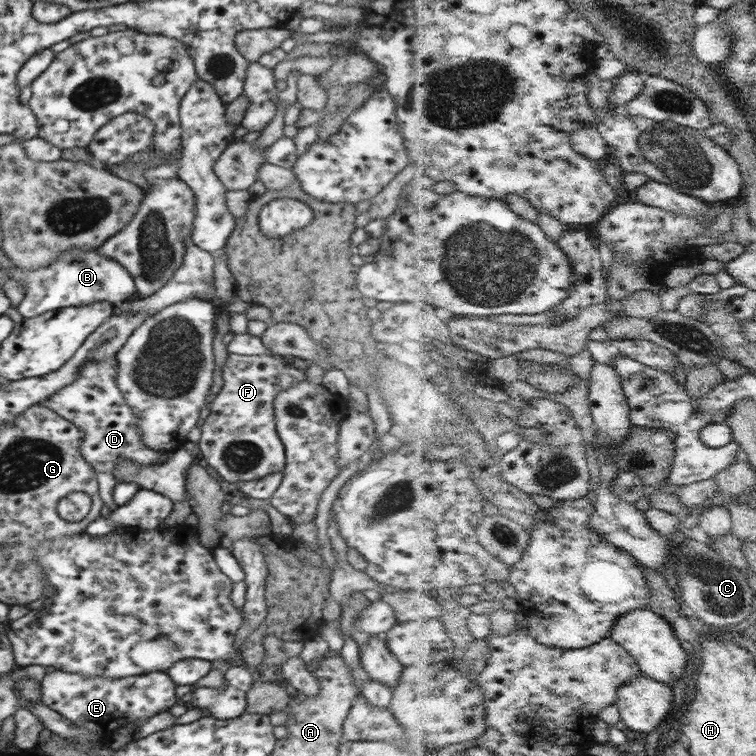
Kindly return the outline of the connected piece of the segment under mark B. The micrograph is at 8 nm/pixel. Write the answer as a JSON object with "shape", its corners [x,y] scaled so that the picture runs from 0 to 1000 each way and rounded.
{"shape":[[[95,328],[93,332],[82,333],[61,354],[29,357],[21,353],[16,360],[16,368],[25,372],[33,382],[32,394],[21,407],[34,422],[53,418],[61,411],[116,405],[138,397],[152,406],[180,392],[179,373],[169,357],[156,344],[146,344],[130,336],[127,329]]]}

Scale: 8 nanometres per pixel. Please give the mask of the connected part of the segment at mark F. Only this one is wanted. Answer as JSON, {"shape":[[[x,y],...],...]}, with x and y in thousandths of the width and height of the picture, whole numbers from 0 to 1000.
{"shape":[[[357,468],[357,471],[320,471],[304,470],[294,489],[296,509],[280,532],[278,532],[278,548],[270,554],[266,567],[266,578],[261,586],[262,608],[271,616],[280,616],[288,627],[302,638],[317,638],[317,635],[344,635],[349,630],[372,624],[377,620],[377,593],[362,557],[362,526],[381,516],[384,511],[406,503],[405,489],[389,487],[384,479],[378,479],[374,471]]]}

